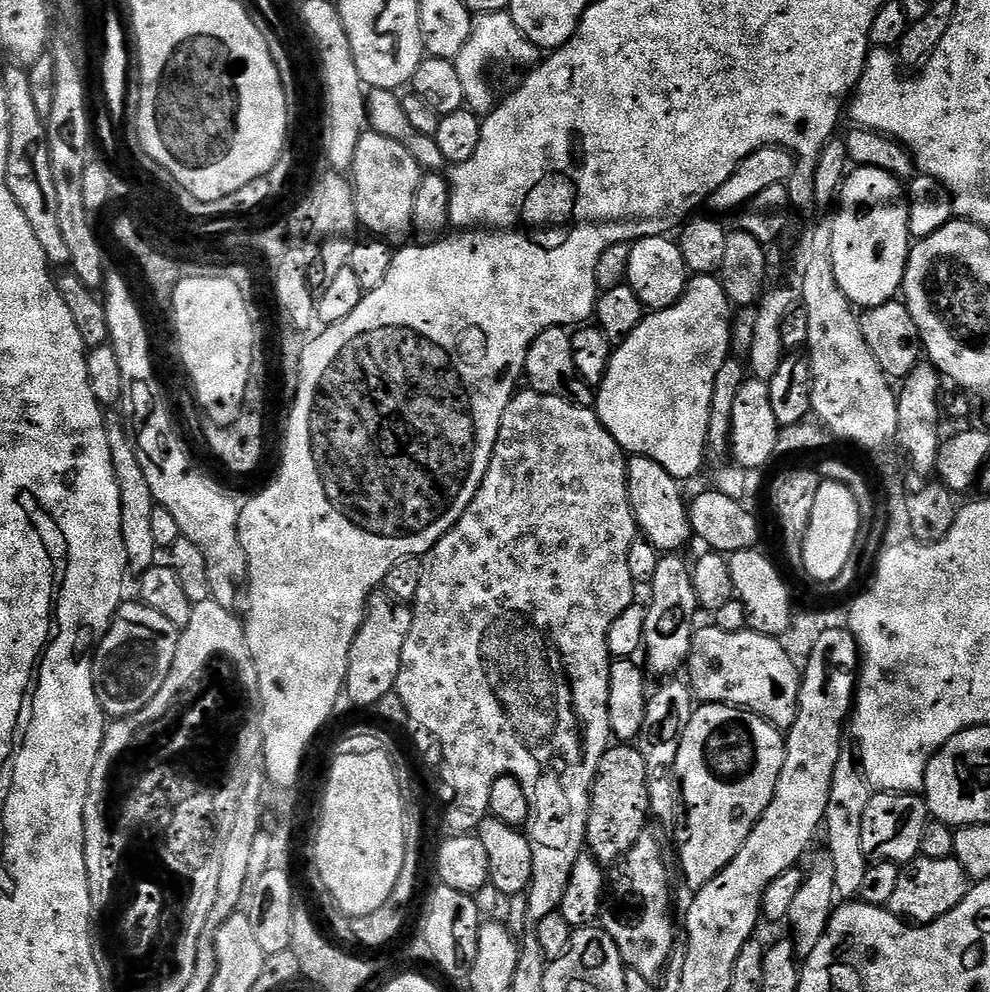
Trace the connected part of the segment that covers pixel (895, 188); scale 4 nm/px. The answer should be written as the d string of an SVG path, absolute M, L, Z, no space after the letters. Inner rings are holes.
M853 167L840 187L833 220L834 276L849 302L863 310L893 299L904 283L910 251L905 185L886 170Z

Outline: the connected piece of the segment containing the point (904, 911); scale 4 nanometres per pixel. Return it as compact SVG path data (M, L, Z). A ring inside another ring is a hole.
M919 855L901 867L898 886L887 904L889 912L917 925L933 924L938 918L950 914L958 902L966 898L970 881L966 870L954 858L926 858Z

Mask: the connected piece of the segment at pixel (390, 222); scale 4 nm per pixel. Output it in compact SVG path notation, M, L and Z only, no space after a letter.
M364 131L362 138L358 138L358 150L354 150L354 162L350 169L359 227L389 245L403 245L407 241L404 239L414 232L414 198L418 194L421 175L420 164L414 154L406 150L406 146L377 132Z

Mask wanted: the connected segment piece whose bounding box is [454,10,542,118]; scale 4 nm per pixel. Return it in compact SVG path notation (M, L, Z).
M511 11L481 12L473 15L472 33L462 46L462 50L454 61L458 70L458 78L462 82L462 94L464 103L469 112L476 113L483 118L492 111L494 99L492 100L492 88L488 85L488 64L528 64L532 66L541 59L542 52L514 26L514 18Z

